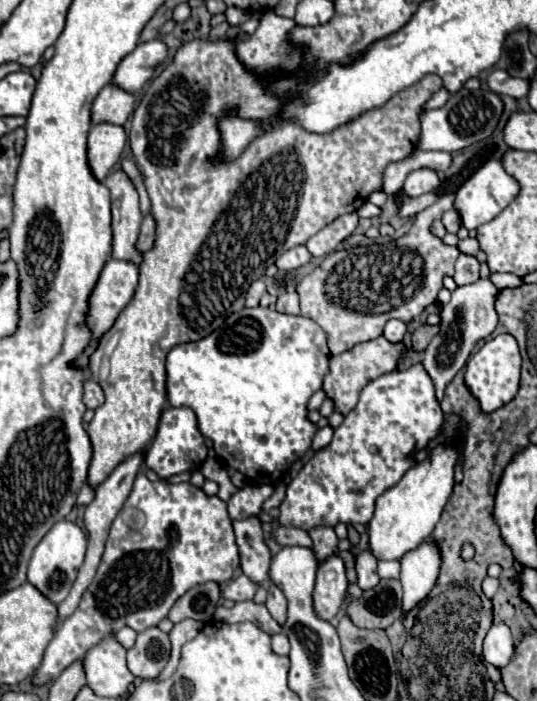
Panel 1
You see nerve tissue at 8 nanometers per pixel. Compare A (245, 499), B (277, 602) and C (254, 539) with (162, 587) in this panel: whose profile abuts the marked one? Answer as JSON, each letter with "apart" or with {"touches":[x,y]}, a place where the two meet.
{"A":{"touches":[228,510]},"B":"apart","C":{"touches":[236,545]}}

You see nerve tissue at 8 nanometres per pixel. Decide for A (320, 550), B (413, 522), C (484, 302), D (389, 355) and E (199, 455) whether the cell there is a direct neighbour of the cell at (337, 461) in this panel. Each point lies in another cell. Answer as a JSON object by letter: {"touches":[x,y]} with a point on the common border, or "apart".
{"A":{"touches":[320,525]},"B":{"touches":[387,489]},"C":{"touches":[432,382]},"D":{"touches":[364,387]},"E":"apart"}

